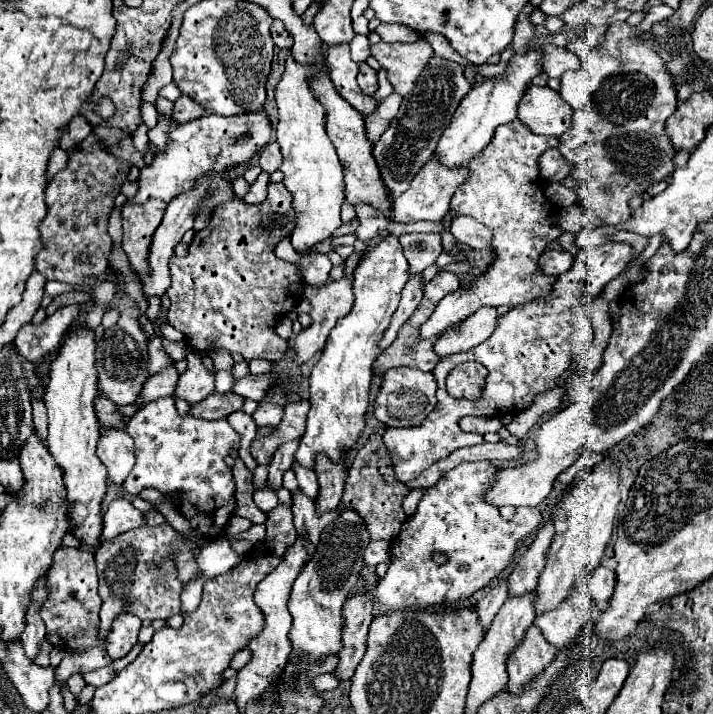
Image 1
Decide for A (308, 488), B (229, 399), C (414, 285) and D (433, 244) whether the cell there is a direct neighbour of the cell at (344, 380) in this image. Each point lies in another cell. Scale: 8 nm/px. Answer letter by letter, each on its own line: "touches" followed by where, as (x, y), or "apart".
A: touches (302, 465)
B: apart
C: touches (392, 314)
D: touches (404, 255)

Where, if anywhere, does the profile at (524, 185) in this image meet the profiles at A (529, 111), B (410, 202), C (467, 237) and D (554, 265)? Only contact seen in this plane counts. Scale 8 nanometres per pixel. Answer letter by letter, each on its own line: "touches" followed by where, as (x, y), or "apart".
A: touches (535, 132)
B: touches (458, 187)
C: touches (481, 223)
D: touches (539, 266)

